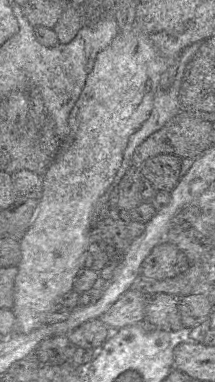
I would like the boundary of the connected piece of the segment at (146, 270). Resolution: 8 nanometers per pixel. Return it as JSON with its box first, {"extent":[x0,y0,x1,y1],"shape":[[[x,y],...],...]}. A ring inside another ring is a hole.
{"extent":[141,242,191,280],"shape":[[[171,242],[156,246],[141,266],[141,277],[164,280],[184,273],[191,266],[185,253]]]}

